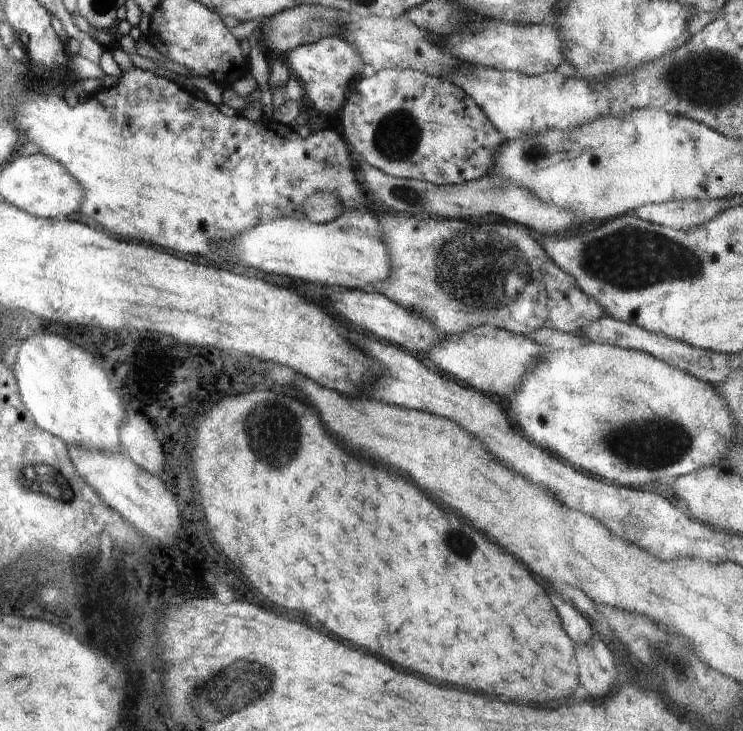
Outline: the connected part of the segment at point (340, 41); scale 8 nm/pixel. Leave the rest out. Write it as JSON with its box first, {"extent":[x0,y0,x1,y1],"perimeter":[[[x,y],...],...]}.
{"extent":[283,36,365,114],"perimeter":[[[342,36],[324,37],[312,44],[305,44],[291,50],[283,57],[291,75],[294,76],[312,100],[312,104],[324,114],[340,113],[342,106],[358,78],[362,76],[365,62],[352,43]]]}

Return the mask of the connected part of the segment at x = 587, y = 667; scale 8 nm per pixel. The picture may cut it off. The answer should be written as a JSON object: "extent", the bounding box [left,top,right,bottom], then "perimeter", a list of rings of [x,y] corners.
{"extent":[576,638,616,698],"perimeter":[[[592,638],[590,642],[576,648],[576,660],[580,668],[580,684],[584,690],[592,698],[604,698],[610,692],[616,676],[610,650],[600,638]]]}

